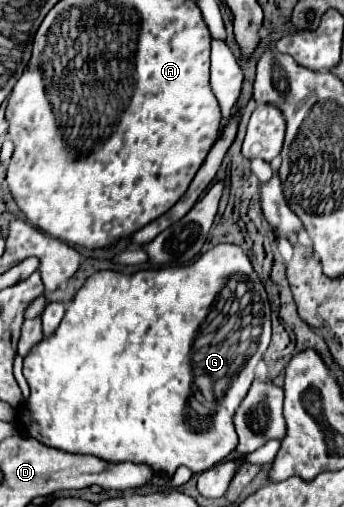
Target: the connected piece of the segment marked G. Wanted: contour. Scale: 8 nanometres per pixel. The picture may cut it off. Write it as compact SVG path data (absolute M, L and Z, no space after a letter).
M238 245L212 247L206 253L202 253L196 261L180 267L146 269L134 275L124 275L116 271L98 271L92 277L88 277L88 281L80 287L76 297L70 301L58 331L54 331L54 335L44 337L24 357L22 373L30 385L30 397L24 400L19 408L20 412L19 409L17 410L18 429L48 447L76 453L76 455L94 455L108 463L128 461L136 465L148 465L156 473L168 473L168 477L172 477L176 469L182 465L190 467L194 473L202 473L218 465L234 451L238 437L234 431L232 417L252 385L254 367L262 359L268 343L270 343L270 301L264 285L260 283L258 275L252 269L248 255Z

